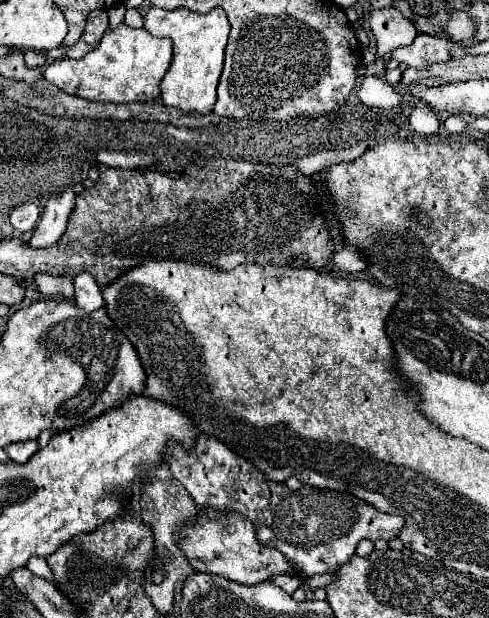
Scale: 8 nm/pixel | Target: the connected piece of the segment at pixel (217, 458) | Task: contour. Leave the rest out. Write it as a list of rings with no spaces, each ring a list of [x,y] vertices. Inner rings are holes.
[[[207,435],[197,437],[193,453],[169,441],[167,455],[171,473],[189,491],[197,507],[215,509],[219,513],[241,513],[255,525],[263,545],[281,551],[307,577],[331,573],[347,563],[361,539],[397,539],[405,525],[403,517],[383,513],[355,495],[311,485],[291,491],[285,483],[271,483],[241,455],[235,455],[225,443]]]

